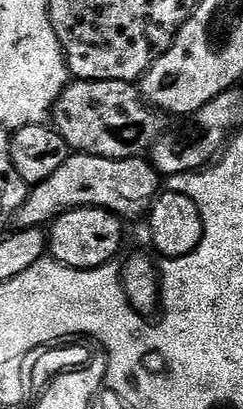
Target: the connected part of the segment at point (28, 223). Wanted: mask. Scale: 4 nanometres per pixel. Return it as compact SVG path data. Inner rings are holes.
M71 152L70 158L48 179L27 192L26 201L18 209L19 229L40 229L53 223L61 213L80 207L107 209L123 219L147 212L160 192L160 175L145 156L128 159L104 159L100 155Z

